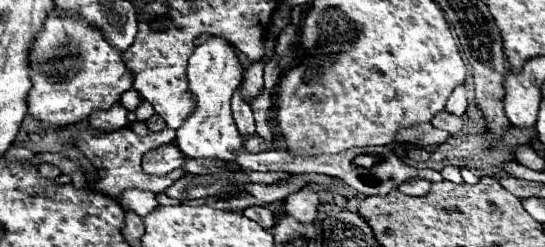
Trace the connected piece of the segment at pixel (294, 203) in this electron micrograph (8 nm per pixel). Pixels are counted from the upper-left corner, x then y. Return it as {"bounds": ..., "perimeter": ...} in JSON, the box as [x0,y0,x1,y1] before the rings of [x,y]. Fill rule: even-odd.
{"bounds":[284,187,318,221],"perimeter":[[[304,187],[296,193],[292,193],[286,203],[284,203],[284,213],[298,219],[298,221],[314,221],[316,219],[316,211],[318,211],[318,193],[310,187]]]}

